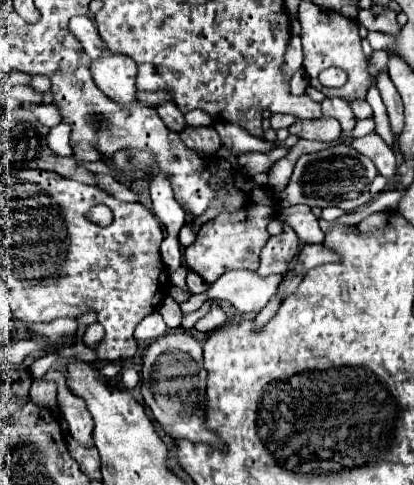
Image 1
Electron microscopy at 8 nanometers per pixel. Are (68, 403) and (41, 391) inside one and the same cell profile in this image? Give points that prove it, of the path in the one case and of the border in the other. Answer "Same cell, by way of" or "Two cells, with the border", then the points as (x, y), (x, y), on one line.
Two cells, with the border (44, 378), (44, 380), (49, 380), (56, 384), (58, 397), (58, 400), (56, 402), (57, 411)

